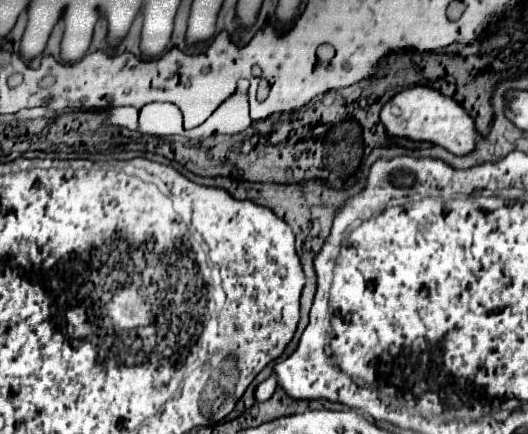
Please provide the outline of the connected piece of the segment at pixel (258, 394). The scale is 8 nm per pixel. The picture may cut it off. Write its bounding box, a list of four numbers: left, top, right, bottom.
[255,377,277,401]

